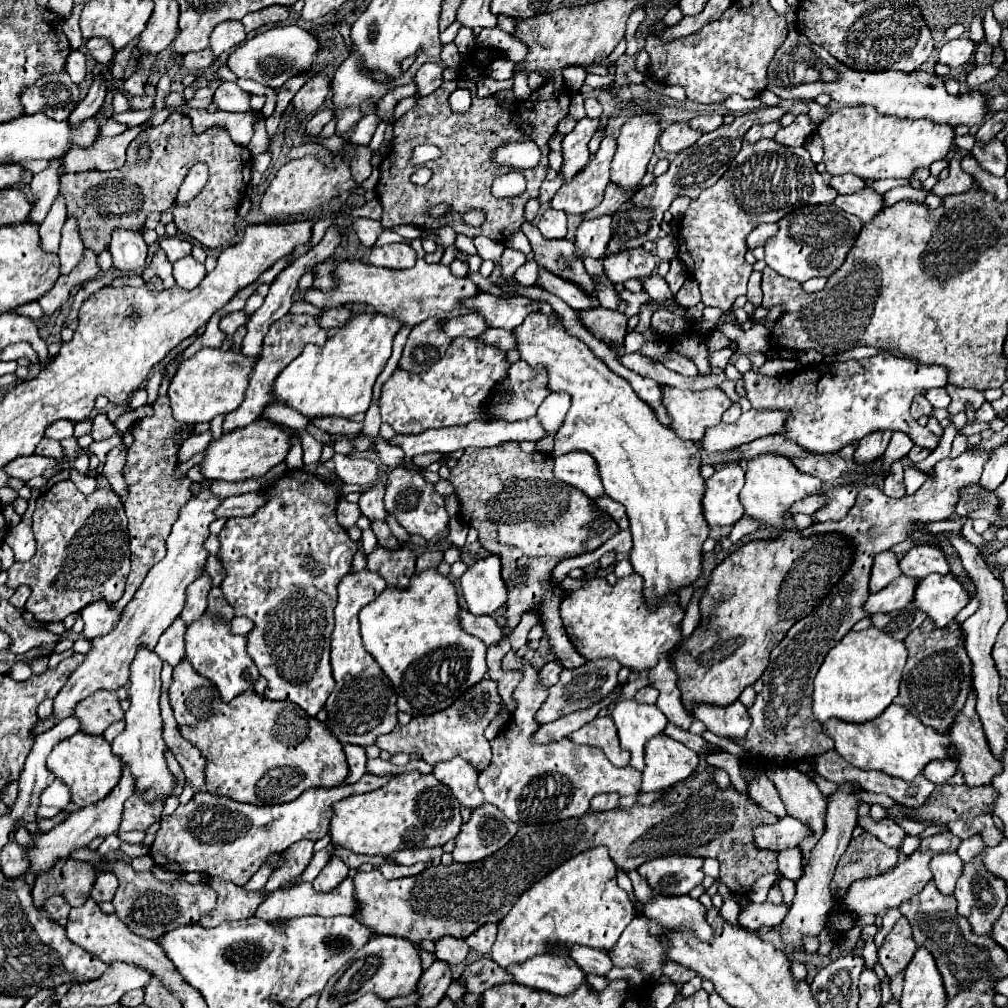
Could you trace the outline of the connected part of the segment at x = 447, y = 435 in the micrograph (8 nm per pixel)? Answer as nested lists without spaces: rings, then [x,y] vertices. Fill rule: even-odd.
[[[530,417],[526,421],[516,421],[516,423],[504,423],[504,421],[470,421],[468,425],[454,425],[454,427],[446,427],[446,429],[430,429],[430,431],[422,431],[418,435],[394,435],[392,439],[388,439],[388,445],[396,445],[400,449],[404,449],[406,453],[406,461],[412,463],[412,459],[420,453],[428,453],[428,451],[458,451],[458,449],[468,449],[468,447],[494,447],[500,445],[504,441],[538,441],[542,439],[546,433],[542,433],[542,425],[538,423],[536,417]]]

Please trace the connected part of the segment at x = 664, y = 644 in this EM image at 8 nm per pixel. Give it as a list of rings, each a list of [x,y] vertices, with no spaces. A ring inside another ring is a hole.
[[[638,573],[622,577],[616,585],[608,585],[604,577],[596,577],[584,583],[582,589],[572,591],[560,605],[560,617],[564,629],[586,659],[614,657],[622,667],[636,673],[650,671],[662,653],[668,653],[682,641],[680,623],[684,619],[684,607],[676,593],[666,593],[656,609],[650,609],[644,601],[644,585]]]

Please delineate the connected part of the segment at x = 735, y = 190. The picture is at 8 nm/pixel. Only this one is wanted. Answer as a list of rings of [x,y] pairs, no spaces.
[[[762,139],[754,145],[744,143],[744,149],[734,159],[734,165],[730,165],[730,169],[712,187],[704,189],[698,199],[690,201],[688,211],[680,221],[678,257],[684,261],[692,277],[698,281],[704,305],[720,307],[726,313],[736,297],[746,295],[748,277],[752,273],[752,265],[744,261],[744,253],[748,251],[746,235],[758,223],[776,223],[786,213],[790,213],[790,209],[798,209],[798,205],[804,205],[804,191],[806,205],[834,203],[834,199],[838,197],[838,193],[824,183],[822,175],[816,171],[816,163],[810,159],[810,153],[804,147],[784,147],[776,141]]]

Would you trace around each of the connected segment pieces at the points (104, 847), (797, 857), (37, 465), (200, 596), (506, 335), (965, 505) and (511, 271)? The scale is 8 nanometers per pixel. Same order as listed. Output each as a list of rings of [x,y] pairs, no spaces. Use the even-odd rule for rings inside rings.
[[[110,835],[110,837],[106,837],[104,839],[104,843],[96,849],[98,851],[98,857],[106,857],[106,853],[110,853],[110,851],[116,851],[118,847],[120,847],[120,839],[118,839],[118,835]]]
[[[786,849],[778,853],[778,871],[792,881],[798,881],[804,873],[804,859],[800,849]]]
[[[30,455],[30,457],[18,457],[14,461],[10,461],[10,465],[4,467],[4,471],[10,477],[22,479],[22,481],[30,481],[34,477],[40,477],[46,469],[54,469],[60,467],[64,463],[72,463],[66,455],[62,455],[60,459],[54,457],[40,457],[40,455]]]
[[[206,575],[198,577],[194,583],[188,585],[186,589],[186,603],[184,609],[180,613],[180,619],[188,625],[192,625],[194,621],[198,621],[202,617],[202,613],[206,611],[206,595],[210,591],[210,579]]]
[[[488,327],[488,331],[484,331],[484,335],[480,335],[476,339],[482,341],[482,343],[488,343],[488,345],[494,345],[494,347],[498,347],[502,351],[514,349],[514,335],[512,335],[512,331],[502,331],[502,329]]]
[[[978,485],[966,487],[958,505],[956,505],[956,515],[960,517],[982,517],[988,519],[990,523],[998,521],[998,501],[994,501],[994,493],[982,493],[982,489],[978,489]]]
[[[507,247],[501,257],[502,275],[505,283],[500,286],[504,288],[508,286],[515,275],[515,266],[521,266],[526,261],[526,255],[518,250]]]

